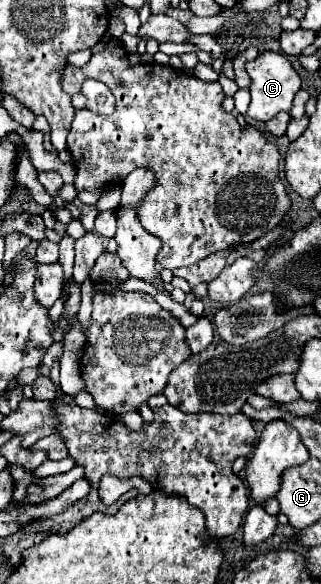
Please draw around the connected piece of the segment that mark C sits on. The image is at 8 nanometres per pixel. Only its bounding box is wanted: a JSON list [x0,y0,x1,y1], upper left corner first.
[245,51,301,121]

